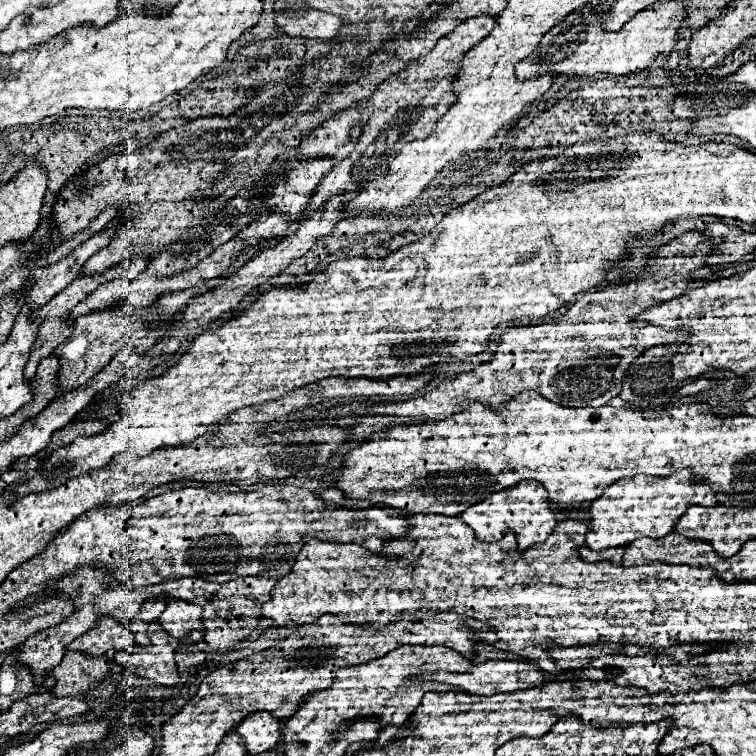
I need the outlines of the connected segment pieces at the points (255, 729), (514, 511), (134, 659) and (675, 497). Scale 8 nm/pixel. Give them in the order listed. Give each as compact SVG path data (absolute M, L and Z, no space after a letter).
M264 711L248 715L236 731L244 737L250 755L272 751L282 737L278 719L272 717L272 713L264 713Z
M524 480L516 487L492 493L488 499L468 507L460 517L468 527L472 527L476 539L480 541L498 541L506 531L512 531L518 539L520 551L534 543L542 543L556 527L556 517L550 509L546 489L535 480Z
M154 627L148 637L152 639L150 647L134 645L132 651L116 653L114 661L158 685L176 687L180 675L174 661L176 647L170 643L170 636L162 627Z
M690 469L676 471L668 477L636 475L630 479L620 479L608 485L608 489L604 489L604 493L592 501L586 545L592 551L604 551L608 547L630 545L640 537L666 537L674 531L676 521L686 513L690 505L716 505L716 493L708 485L694 485Z

